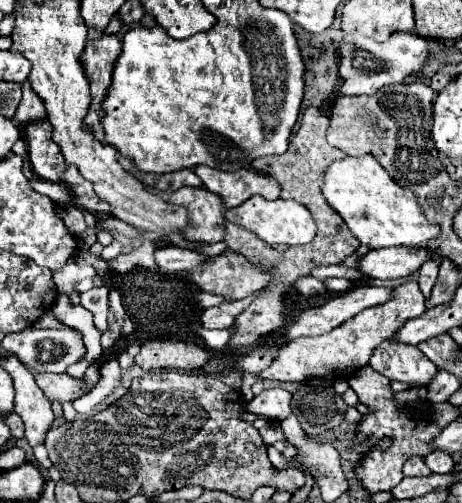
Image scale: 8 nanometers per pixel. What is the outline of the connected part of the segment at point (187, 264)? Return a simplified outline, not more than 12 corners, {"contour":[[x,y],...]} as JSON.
{"contour":[[180,247],[156,249],[162,273],[198,269],[212,257]]}

